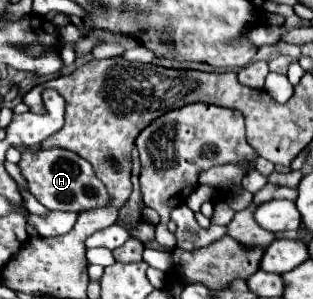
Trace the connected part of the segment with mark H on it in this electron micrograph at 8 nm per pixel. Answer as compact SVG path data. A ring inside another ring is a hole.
M26 149L22 153L22 159L18 163L18 167L22 169L22 175L28 181L28 189L30 193L48 209L56 211L76 211L82 213L84 209L94 209L106 203L108 195L106 195L106 187L104 183L94 175L94 169L88 161L84 161L80 155L72 153L72 151L64 151L64 149L38 149L38 151L30 151Z

